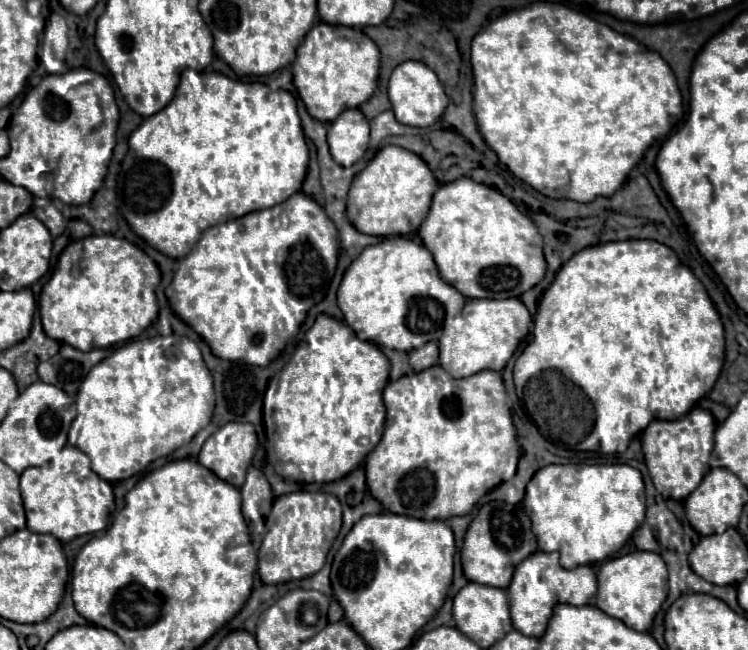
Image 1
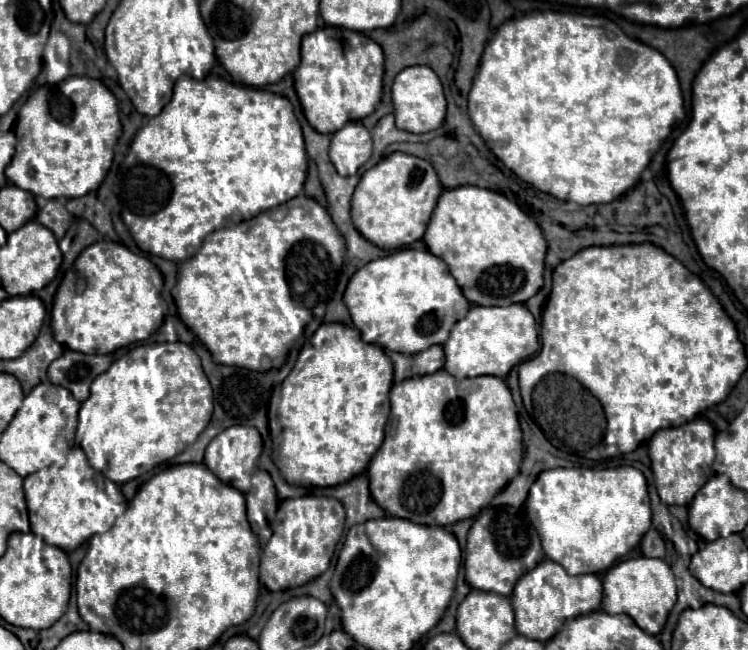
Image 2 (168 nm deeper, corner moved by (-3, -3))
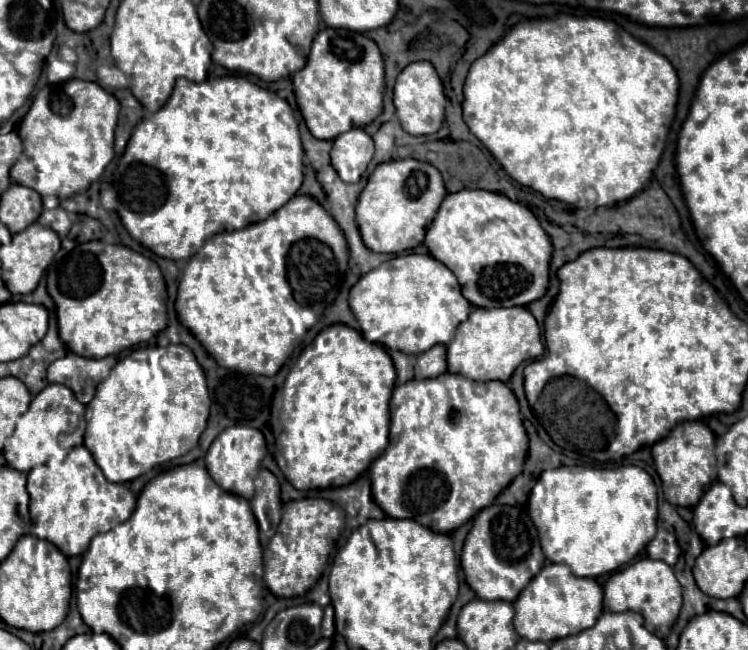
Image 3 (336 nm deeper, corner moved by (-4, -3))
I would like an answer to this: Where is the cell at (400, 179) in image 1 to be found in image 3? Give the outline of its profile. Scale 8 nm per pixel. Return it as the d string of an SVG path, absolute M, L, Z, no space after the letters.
M392 160L376 166L356 206L356 222L362 242L368 250L378 254L400 254L424 242L426 228L434 220L446 188L442 174L428 162L420 160Z

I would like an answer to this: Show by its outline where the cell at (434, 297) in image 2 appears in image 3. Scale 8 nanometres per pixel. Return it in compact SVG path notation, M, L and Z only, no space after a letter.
M430 254L396 256L364 274L350 290L350 308L368 342L400 350L404 354L422 354L436 344L448 344L454 338L472 304L462 296L456 276Z

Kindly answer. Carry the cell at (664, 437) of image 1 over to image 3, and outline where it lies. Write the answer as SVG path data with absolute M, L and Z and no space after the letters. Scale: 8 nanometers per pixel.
M682 422L664 440L652 446L654 466L662 480L664 498L674 506L694 508L708 484L716 480L716 456L714 456L714 432L702 422Z

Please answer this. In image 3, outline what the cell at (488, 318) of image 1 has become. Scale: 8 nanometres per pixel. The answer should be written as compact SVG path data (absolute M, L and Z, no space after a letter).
M516 306L516 308L474 308L470 312L470 318L462 322L456 330L454 340L448 344L448 372L462 374L470 380L500 380L508 382L512 372L524 362L538 358L544 352L542 340L540 340L540 328L536 318L528 312L528 308Z

